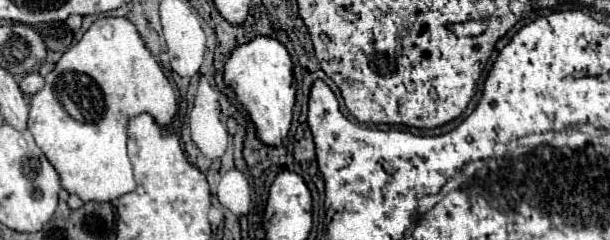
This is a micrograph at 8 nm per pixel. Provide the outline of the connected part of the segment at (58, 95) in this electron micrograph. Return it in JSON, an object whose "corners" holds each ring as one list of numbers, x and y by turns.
{"corners":[[105,17,105,19,97,19,89,31,83,35,83,39,73,45,55,65,55,69,45,77,45,87,41,91,37,91,33,97,31,97,31,113,29,113,29,131,33,133,35,137,35,143,41,147,41,151,45,153,45,157,51,161,51,165,57,169,59,177,61,177,61,187,73,195,79,195,83,201,115,201,117,197,125,195,125,193,131,193,135,191,135,177,133,177,133,169,131,169,131,163,129,163,129,155,127,155,127,135,125,135,125,123,129,117,133,115,139,115,139,113,151,113,157,123,161,125,169,125,173,121,173,115,177,111,178,97,176,91,173,91,171,87,172,83,169,83,169,79,163,75,161,71,161,65,157,63,157,59,145,49,135,25,131,21,127,21,125,17]]}

